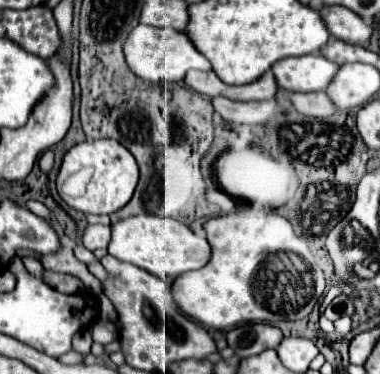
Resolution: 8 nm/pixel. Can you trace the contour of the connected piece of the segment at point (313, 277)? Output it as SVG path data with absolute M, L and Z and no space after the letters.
M234 211L204 223L212 247L212 259L202 269L180 275L174 285L174 301L194 321L212 329L232 329L244 323L300 321L312 313L326 279L314 265L306 241L298 237L288 219L272 211Z

